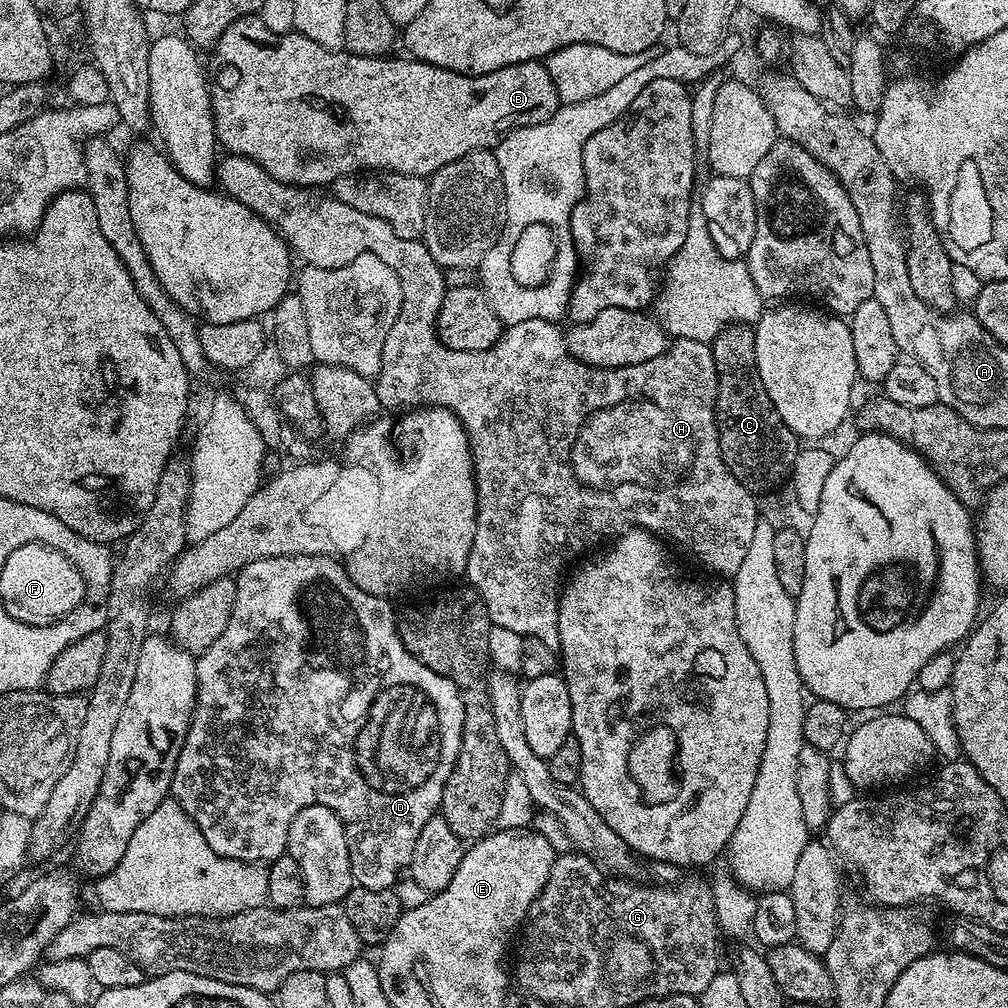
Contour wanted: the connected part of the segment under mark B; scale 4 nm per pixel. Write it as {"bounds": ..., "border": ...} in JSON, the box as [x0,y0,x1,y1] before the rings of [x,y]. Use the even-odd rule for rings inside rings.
{"bounds":[210,15,561,188],"border":[[[255,15],[245,16],[243,20],[236,20],[218,38],[218,42],[211,49],[212,68],[210,64],[210,91],[212,93],[212,117],[216,127],[216,139],[219,147],[225,153],[233,156],[245,156],[250,158],[266,174],[278,178],[283,184],[296,184],[300,188],[320,188],[331,185],[332,181],[340,176],[350,176],[363,173],[365,170],[383,170],[386,172],[401,172],[411,176],[423,176],[430,178],[442,166],[454,162],[471,152],[495,149],[496,145],[504,139],[508,133],[546,122],[555,114],[561,102],[556,93],[554,82],[551,81],[543,63],[531,60],[521,64],[511,64],[505,68],[499,68],[488,72],[485,76],[460,76],[445,68],[439,68],[425,60],[392,60],[382,56],[356,56],[347,50],[333,50],[318,46],[318,42],[310,42],[302,33],[295,30],[277,34],[266,30],[266,26]]]}

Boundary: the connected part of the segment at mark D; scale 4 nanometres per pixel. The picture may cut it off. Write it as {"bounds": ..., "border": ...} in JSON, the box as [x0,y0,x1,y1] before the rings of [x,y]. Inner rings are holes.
{"bounds":[171,556,464,890],"border":[[[279,556],[278,558],[258,558],[258,562],[250,562],[245,568],[241,568],[239,572],[235,573],[234,579],[236,581],[236,593],[234,594],[234,610],[230,610],[230,622],[226,622],[226,630],[222,630],[222,635],[218,637],[218,642],[214,642],[214,646],[210,646],[205,652],[199,653],[196,662],[196,708],[192,712],[192,725],[188,728],[186,742],[178,754],[178,762],[176,763],[174,778],[172,779],[171,799],[175,800],[179,804],[180,809],[199,826],[201,834],[206,838],[210,850],[214,850],[214,854],[230,860],[245,860],[248,864],[271,862],[285,855],[288,851],[290,822],[294,822],[298,810],[302,810],[306,806],[314,806],[315,804],[326,806],[330,810],[334,810],[334,814],[338,814],[338,818],[344,823],[346,838],[348,839],[348,849],[350,850],[353,881],[359,887],[369,888],[370,890],[392,888],[395,885],[396,875],[400,871],[403,873],[408,867],[410,858],[414,854],[414,842],[418,842],[418,833],[422,831],[422,826],[426,826],[426,822],[430,822],[430,818],[439,813],[444,787],[450,778],[452,767],[455,766],[456,759],[460,753],[462,730],[464,729],[464,707],[462,706],[462,698],[460,697],[458,686],[454,686],[454,682],[450,682],[450,678],[446,678],[442,674],[430,670],[430,666],[426,666],[418,658],[414,658],[408,653],[406,646],[400,641],[400,636],[396,632],[394,608],[388,605],[391,603],[387,599],[372,596],[366,590],[358,587],[348,577],[348,572],[344,569],[343,563],[339,559],[331,556]]]}

